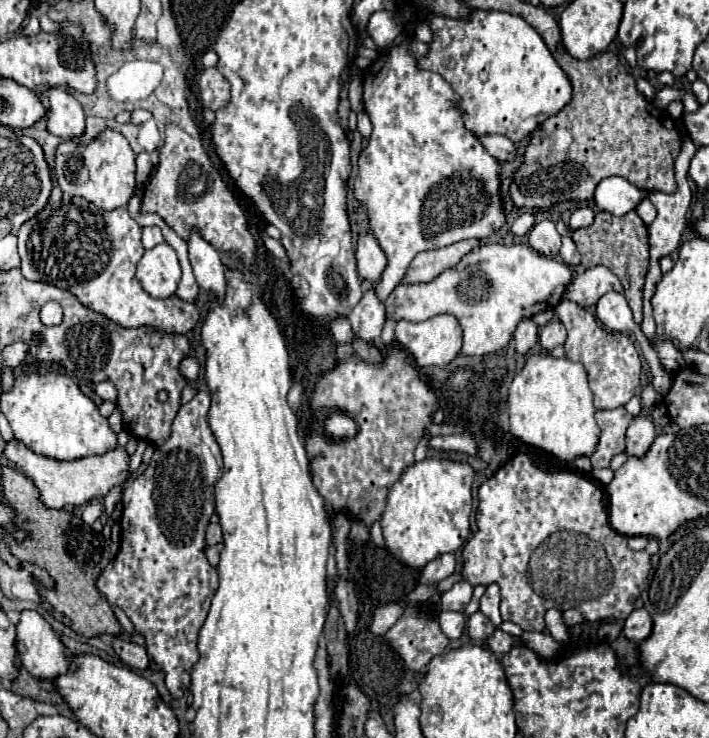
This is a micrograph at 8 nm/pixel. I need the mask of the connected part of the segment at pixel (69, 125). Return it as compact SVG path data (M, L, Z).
M61 86L47 88L39 94L45 110L47 110L47 130L61 136L73 138L85 132L85 112L81 104Z

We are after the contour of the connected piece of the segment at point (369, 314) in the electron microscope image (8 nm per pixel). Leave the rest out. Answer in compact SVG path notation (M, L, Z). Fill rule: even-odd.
M373 288L365 292L361 302L353 308L349 322L353 336L361 338L365 344L373 344L379 338L385 324L385 304L377 300Z

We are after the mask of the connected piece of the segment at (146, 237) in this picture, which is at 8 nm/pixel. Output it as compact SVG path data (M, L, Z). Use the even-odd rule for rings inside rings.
M147 226L147 228L143 228L141 242L143 242L143 248L145 248L145 250L149 250L149 248L153 248L153 246L157 246L157 244L163 244L165 238L163 238L163 234L161 234L161 228L159 228L159 226Z

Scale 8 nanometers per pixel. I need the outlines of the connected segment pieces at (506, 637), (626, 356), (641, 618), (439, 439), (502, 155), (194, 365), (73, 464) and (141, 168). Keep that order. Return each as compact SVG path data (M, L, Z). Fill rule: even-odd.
M495 630L495 634L487 642L489 642L493 654L503 656L503 654L507 654L507 650L511 650L515 646L515 642L519 642L519 638L515 638L513 634L507 634L503 630Z
M563 300L553 312L561 320L561 324L567 328L565 356L571 362L583 364L587 370L595 408L607 410L607 408L625 406L629 398L637 394L639 378L641 378L641 360L633 340L621 332L605 330L589 310L585 310L583 306L575 302Z
M639 608L639 610L633 610L627 620L625 620L625 626L623 626L623 636L629 640L629 642L643 642L649 634L651 634L651 628L653 628L653 622L651 622L651 616L645 608Z
M451 434L451 436L431 436L429 438L429 448L437 448L437 450L445 450L445 452L463 452L470 456L478 453L475 440L469 438L469 436L459 436L459 434Z
M485 134L485 136L477 136L477 140L483 144L483 148L497 158L499 162L505 160L513 160L515 158L515 144L507 138L507 136L497 136L497 134Z
M189 356L189 358L185 358L185 360L181 362L179 370L181 370L181 374L183 374L183 376L185 376L189 382L193 382L193 380L197 380L201 366L199 366L197 358L191 358L191 356Z
M13 438L13 440L5 442L3 454L7 456L9 462L13 462L17 466L17 470L21 470L21 474L25 474L37 486L39 500L47 508L65 508L67 504L79 506L83 502L87 504L93 498L103 498L115 484L125 482L129 476L129 472L127 472L129 454L123 448L115 448L115 450L109 450L107 454L99 454L99 456L91 456L91 458L61 462L61 460L53 460L53 458L35 454L33 450L23 446L23 442Z
M149 150L149 152L137 154L137 188L143 188L141 184L145 184L149 180L157 162L159 162L159 150Z

